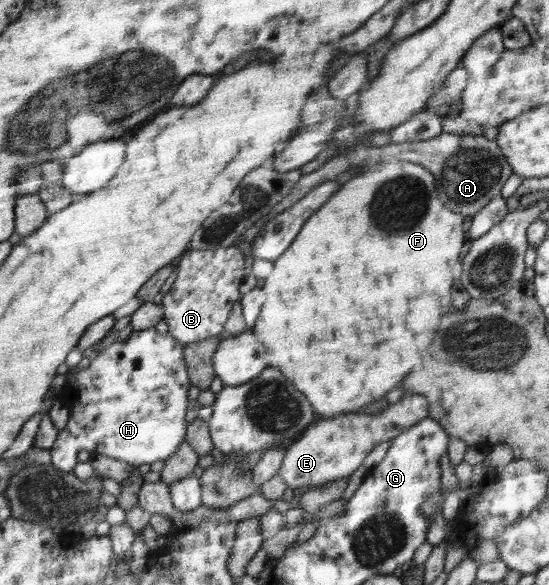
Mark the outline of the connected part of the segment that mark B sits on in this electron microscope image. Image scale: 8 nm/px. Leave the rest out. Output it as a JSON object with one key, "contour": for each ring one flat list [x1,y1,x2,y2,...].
{"contour":[[239,246,215,248,215,250,189,251,178,259,177,277,162,299,164,321,168,333,184,346,204,341,224,332,224,326,239,300,239,286,243,280,243,254]]}

